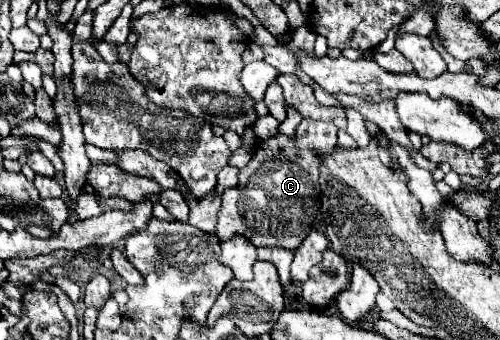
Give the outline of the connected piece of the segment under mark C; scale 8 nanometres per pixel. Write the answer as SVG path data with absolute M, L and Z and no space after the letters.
M302 119L296 135L274 135L256 145L246 167L238 171L238 185L222 193L216 235L228 241L234 233L248 237L256 247L296 249L320 221L320 157L332 153L338 141L332 123Z

